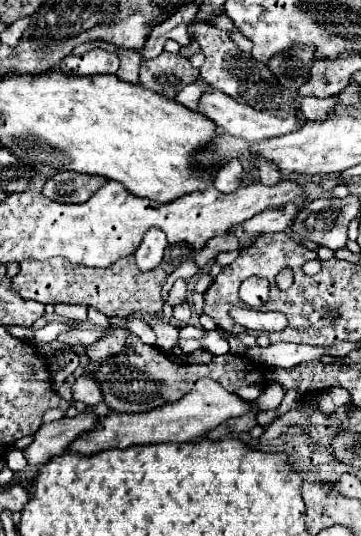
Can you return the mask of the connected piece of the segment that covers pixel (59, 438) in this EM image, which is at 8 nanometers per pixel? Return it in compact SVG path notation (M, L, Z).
M79 414L75 418L61 418L49 424L43 424L33 442L23 448L23 456L31 466L39 466L49 462L53 456L59 456L67 450L69 442L73 442L83 432L89 432L99 422L93 414Z

